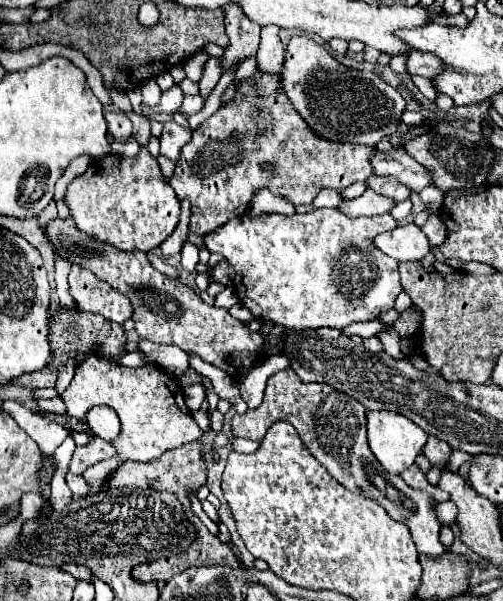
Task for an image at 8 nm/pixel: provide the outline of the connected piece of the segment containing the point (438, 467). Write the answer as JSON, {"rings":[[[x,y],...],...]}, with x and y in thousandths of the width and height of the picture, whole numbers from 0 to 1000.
{"rings":[[[851,725],[851,735],[847,735],[847,742],[843,742],[839,752],[843,752],[843,759],[859,769],[859,779],[855,779],[855,785],[847,789],[847,795],[851,795],[855,805],[867,805],[867,802],[875,799],[875,789],[879,789],[879,772],[883,772],[887,762],[895,759],[899,745],[895,745],[883,732],[875,732],[875,729],[867,729],[867,725]]]}

